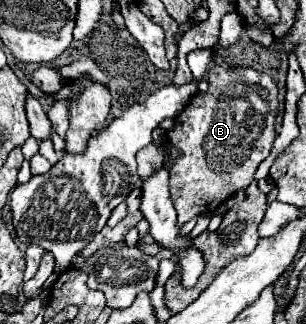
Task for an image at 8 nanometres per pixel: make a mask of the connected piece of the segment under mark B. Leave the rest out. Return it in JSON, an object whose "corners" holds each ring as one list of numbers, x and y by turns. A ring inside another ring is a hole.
{"corners":[[214,66,206,78,210,82,208,92,198,92,182,114,176,116,178,120,174,120,174,128,166,132,168,142,182,150,182,158,178,158,170,170,170,194,178,210,180,226,196,214,216,212,224,200,232,198,238,190,244,190,254,180,256,168,266,160,276,138,274,122,278,116,278,86,272,76,241,66]]}

